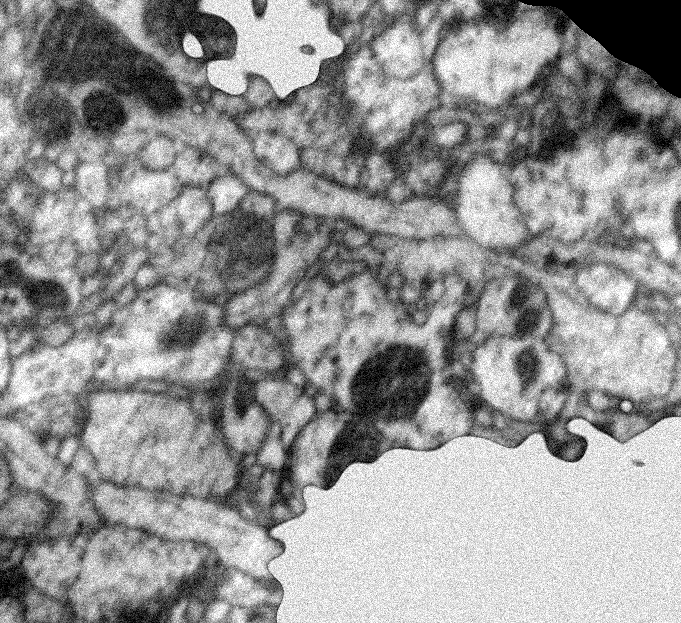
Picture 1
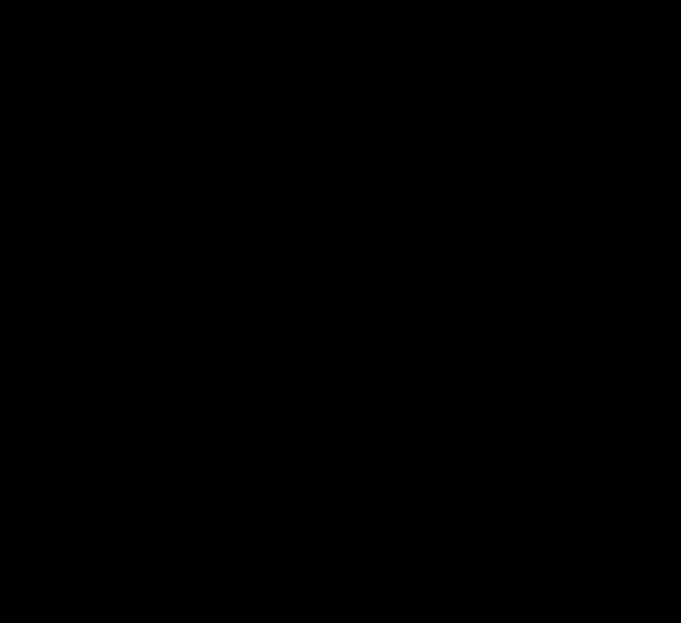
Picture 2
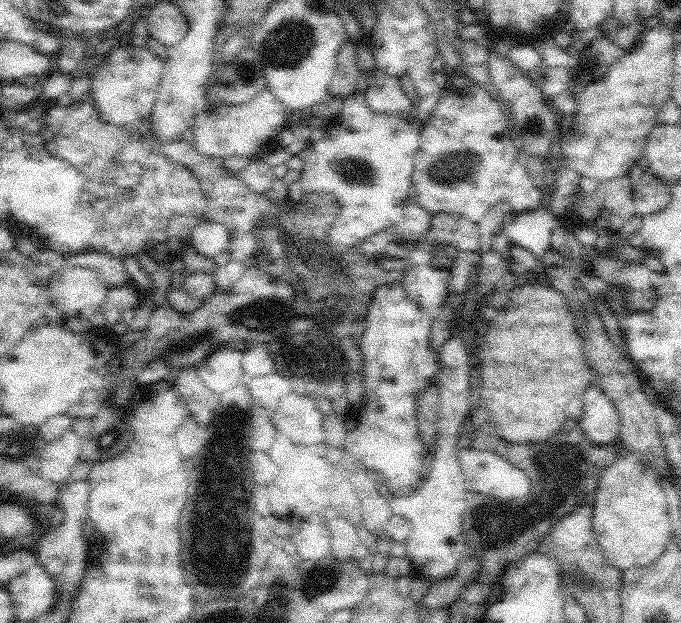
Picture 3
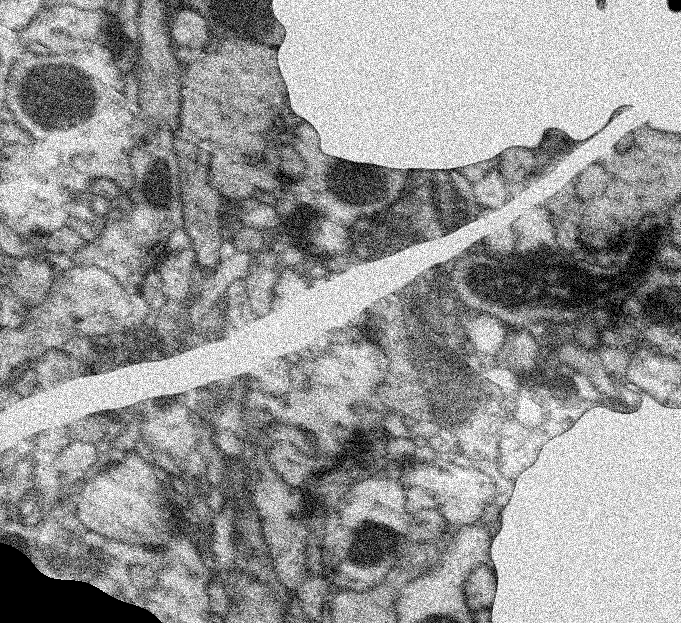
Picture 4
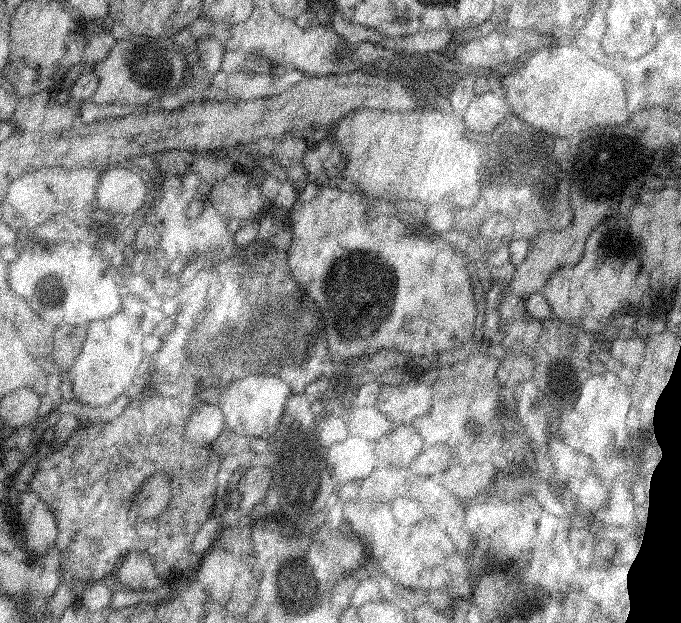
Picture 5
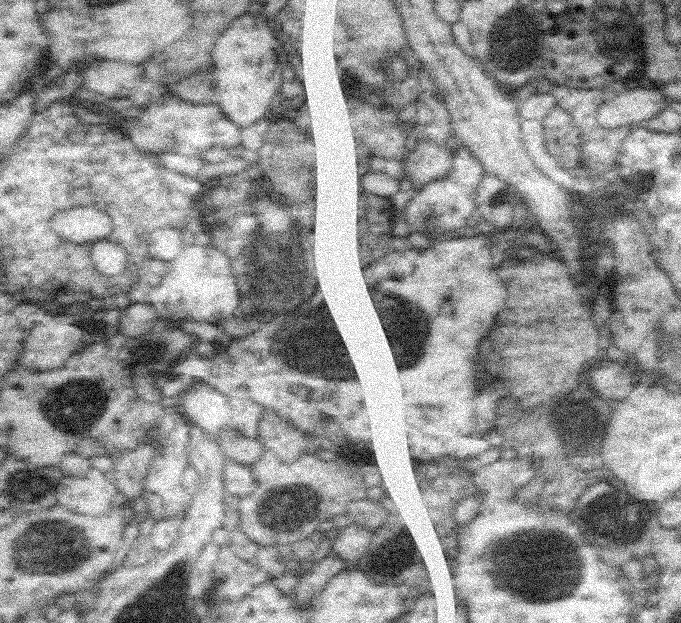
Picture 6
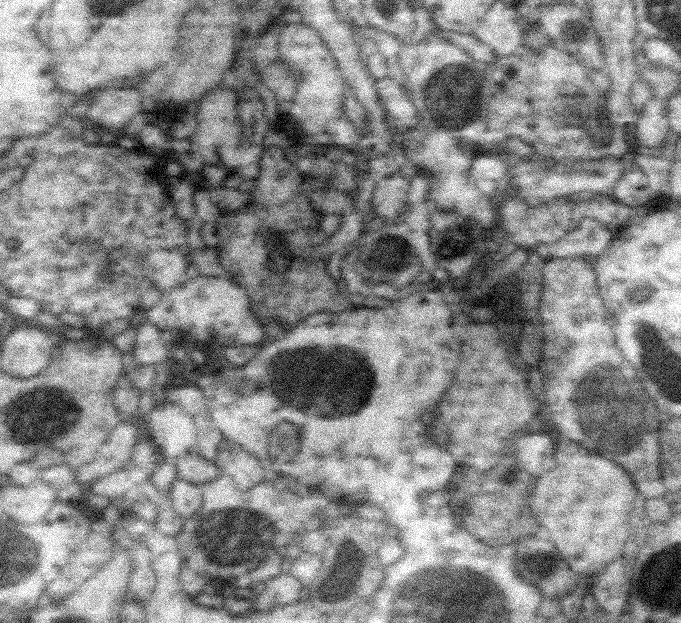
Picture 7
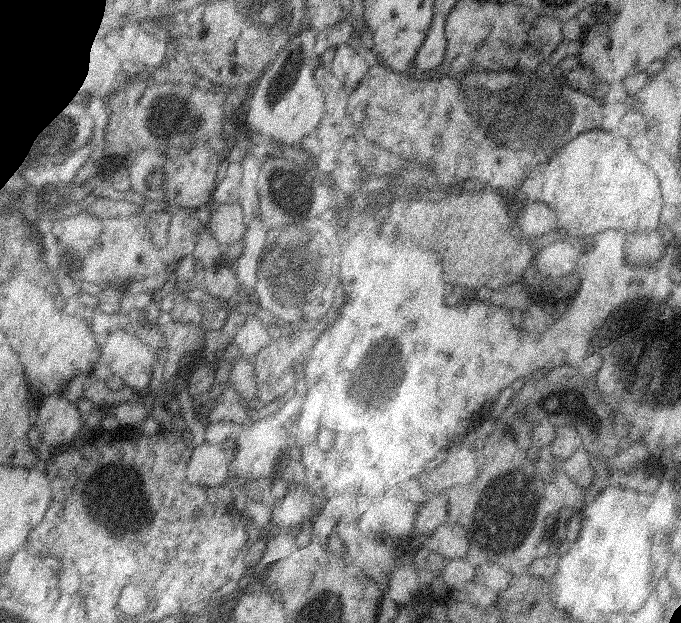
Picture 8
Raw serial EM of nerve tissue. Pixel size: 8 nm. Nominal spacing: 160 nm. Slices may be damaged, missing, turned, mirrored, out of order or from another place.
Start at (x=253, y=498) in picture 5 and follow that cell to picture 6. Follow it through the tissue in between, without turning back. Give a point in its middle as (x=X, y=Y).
(x=138, y=319)

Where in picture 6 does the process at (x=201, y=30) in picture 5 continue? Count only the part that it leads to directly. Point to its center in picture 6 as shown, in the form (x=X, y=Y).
(x=602, y=147)

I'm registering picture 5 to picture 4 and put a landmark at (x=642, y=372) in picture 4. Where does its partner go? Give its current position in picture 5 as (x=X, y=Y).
(x=237, y=572)

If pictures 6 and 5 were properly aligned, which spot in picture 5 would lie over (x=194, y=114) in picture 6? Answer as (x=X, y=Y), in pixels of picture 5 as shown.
(x=92, y=348)

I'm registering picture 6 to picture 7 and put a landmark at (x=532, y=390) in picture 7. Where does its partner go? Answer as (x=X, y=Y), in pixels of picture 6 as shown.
(x=599, y=322)

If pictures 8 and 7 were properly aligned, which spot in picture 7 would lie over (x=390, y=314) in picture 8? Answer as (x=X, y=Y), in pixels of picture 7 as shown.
(x=384, y=365)

